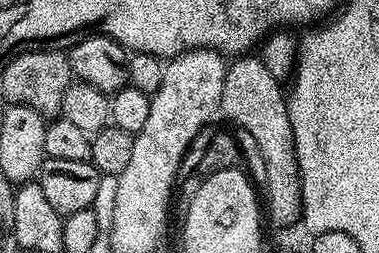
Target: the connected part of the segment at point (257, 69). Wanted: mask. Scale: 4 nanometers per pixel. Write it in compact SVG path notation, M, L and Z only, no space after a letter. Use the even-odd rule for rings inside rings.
M257 56L236 57L225 72L219 110L232 122L230 125L235 139L239 141L239 152L245 163L246 173L256 191L264 203L271 198L265 204L266 217L268 214L275 226L289 228L290 220L300 219L303 213L302 190L297 152L293 144L293 128L289 128L285 90L279 86L282 86L280 79L275 78L273 72L269 72L269 68L265 68L265 64Z

